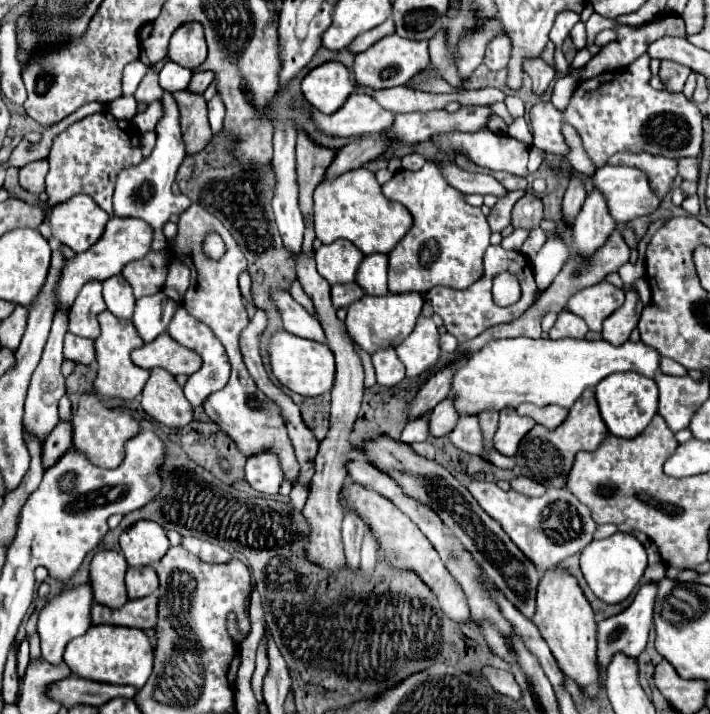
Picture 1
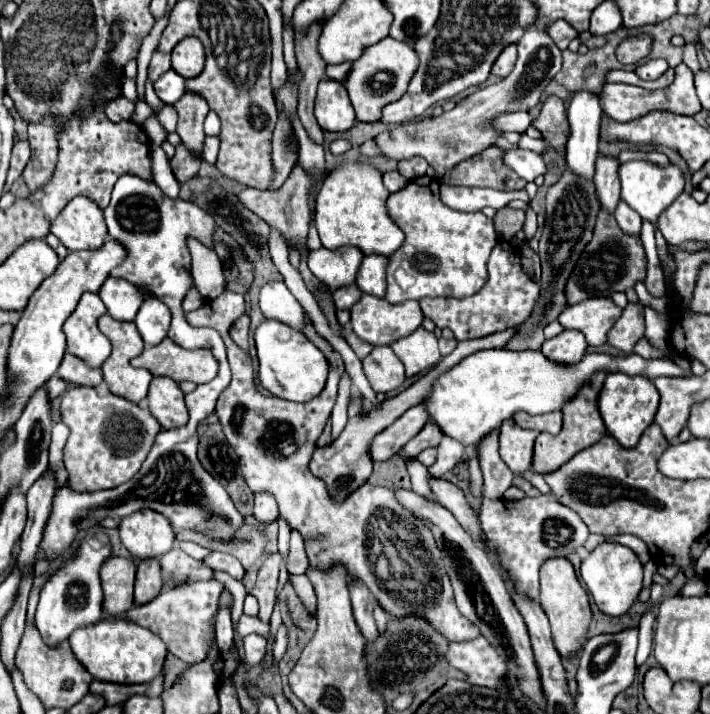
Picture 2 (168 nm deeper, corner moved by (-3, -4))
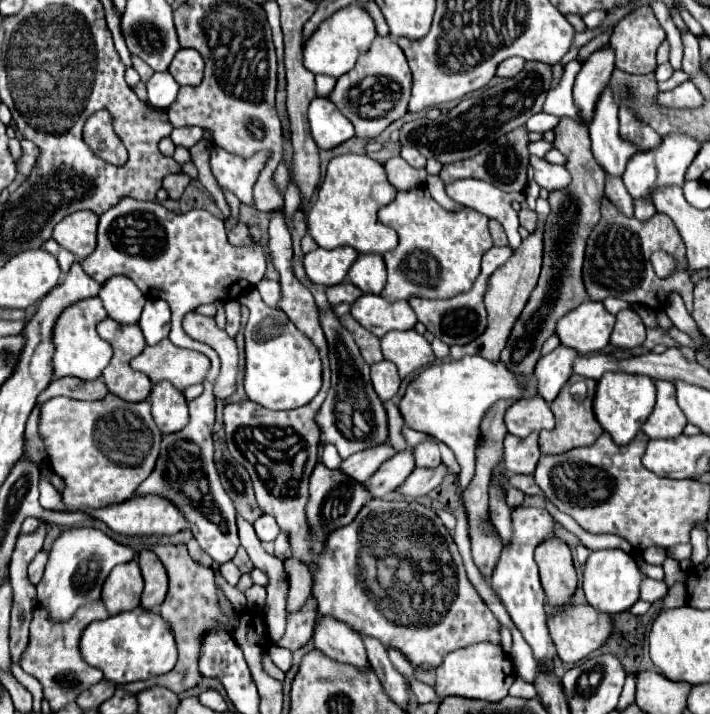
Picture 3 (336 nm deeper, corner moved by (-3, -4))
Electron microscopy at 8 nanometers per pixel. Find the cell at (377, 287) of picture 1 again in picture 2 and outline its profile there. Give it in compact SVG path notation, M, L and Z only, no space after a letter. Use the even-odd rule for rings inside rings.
M365 256L357 272L357 286L365 294L383 298L387 284L385 270L387 270L387 256Z

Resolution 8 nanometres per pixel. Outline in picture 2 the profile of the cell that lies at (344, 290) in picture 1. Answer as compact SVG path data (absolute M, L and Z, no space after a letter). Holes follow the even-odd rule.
M349 284L349 286L333 290L333 302L337 310L349 310L361 298L361 294L363 292L357 288L357 284Z

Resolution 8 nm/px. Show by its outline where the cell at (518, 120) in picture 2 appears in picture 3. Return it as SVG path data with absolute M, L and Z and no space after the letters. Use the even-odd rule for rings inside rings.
M539 112L535 116L531 116L531 120L527 120L527 128L531 132L549 132L559 124L559 116L551 116L547 112Z

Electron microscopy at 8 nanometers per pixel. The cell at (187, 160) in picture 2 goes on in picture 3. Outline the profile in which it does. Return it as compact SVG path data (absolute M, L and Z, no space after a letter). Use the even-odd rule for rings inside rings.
M171 174L163 180L163 188L167 190L171 200L179 200L189 182L191 182L191 178L187 174Z

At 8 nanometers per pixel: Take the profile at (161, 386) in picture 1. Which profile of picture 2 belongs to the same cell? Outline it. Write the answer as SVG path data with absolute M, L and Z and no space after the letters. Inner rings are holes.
M165 376L153 378L147 400L149 400L149 412L159 420L159 424L165 430L183 426L189 420L183 402L183 392L173 378Z

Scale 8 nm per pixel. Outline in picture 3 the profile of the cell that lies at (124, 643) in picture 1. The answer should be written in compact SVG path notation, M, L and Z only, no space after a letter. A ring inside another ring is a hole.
M143 608L91 622L81 636L81 654L87 664L99 668L113 684L131 684L151 676L167 674L177 662L173 632L159 614Z

